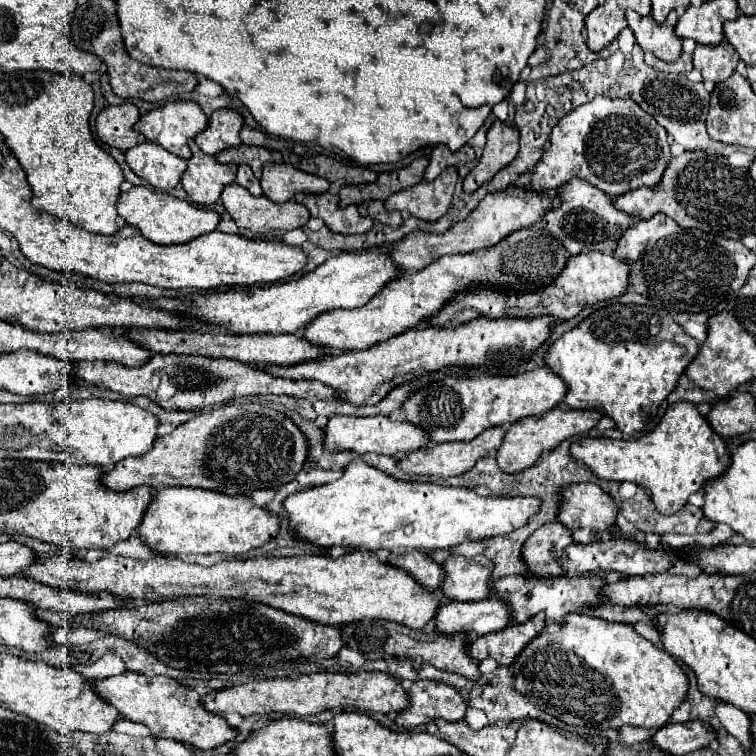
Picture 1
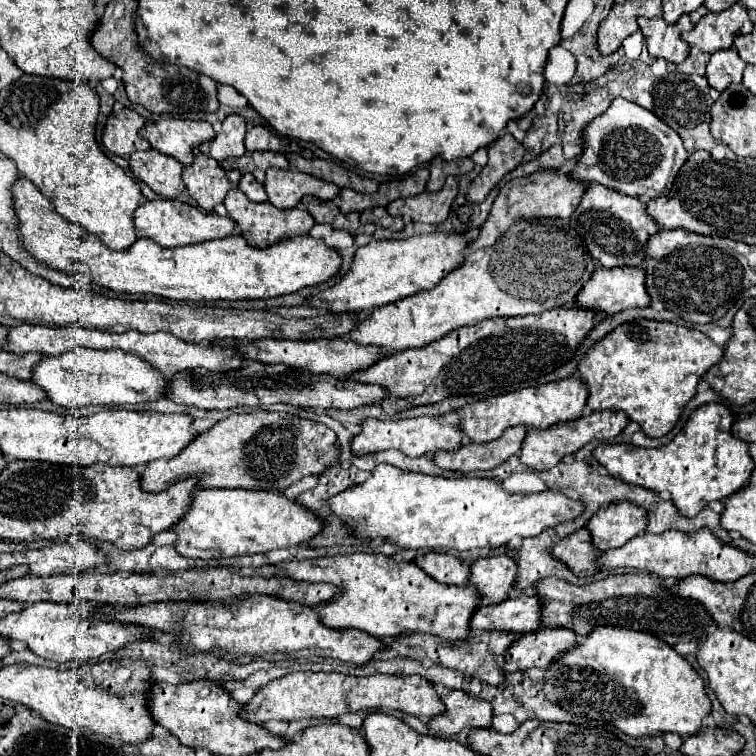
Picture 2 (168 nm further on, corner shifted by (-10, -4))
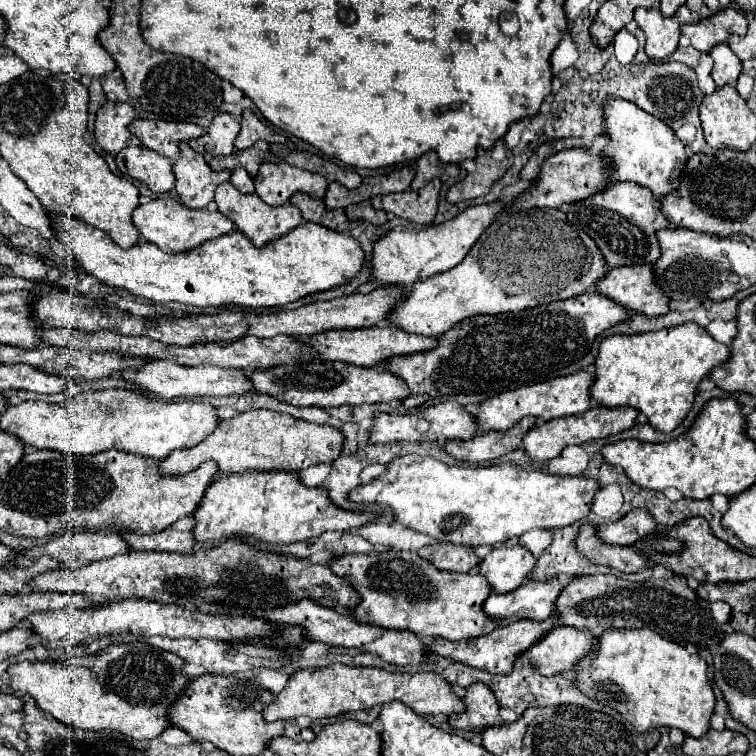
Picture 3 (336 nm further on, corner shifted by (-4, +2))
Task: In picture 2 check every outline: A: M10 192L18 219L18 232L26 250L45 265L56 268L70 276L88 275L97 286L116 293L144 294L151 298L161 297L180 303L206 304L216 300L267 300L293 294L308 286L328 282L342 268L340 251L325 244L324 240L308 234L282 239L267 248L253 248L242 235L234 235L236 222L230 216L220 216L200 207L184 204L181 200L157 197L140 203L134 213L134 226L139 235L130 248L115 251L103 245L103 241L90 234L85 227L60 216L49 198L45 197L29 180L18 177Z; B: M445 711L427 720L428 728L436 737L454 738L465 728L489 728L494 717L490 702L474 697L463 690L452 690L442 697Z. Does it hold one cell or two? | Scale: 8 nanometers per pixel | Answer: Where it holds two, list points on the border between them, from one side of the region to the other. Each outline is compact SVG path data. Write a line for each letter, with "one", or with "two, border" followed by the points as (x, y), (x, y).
A: two, border (233, 234), (227, 237), (177, 247), (163, 247), (146, 236), (139, 236)
B: one

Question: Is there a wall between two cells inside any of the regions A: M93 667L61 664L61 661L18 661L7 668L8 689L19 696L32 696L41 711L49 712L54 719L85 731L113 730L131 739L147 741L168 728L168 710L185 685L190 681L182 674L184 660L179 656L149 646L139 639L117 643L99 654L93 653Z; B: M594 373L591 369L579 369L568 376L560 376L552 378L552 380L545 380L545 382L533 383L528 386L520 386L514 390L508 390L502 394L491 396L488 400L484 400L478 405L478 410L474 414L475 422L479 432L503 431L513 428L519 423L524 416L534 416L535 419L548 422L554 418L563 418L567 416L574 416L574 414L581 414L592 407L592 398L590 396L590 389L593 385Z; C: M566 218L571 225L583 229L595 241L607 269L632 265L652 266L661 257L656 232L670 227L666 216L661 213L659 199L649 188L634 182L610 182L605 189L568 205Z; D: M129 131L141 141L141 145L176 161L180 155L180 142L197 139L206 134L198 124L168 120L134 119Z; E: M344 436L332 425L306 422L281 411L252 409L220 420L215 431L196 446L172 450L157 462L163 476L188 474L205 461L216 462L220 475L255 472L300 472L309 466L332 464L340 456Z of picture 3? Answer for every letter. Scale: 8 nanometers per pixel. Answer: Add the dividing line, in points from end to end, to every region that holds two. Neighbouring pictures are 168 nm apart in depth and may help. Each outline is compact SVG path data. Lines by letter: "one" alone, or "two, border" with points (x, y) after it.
A: one
B: one
C: one
D: one
E: one

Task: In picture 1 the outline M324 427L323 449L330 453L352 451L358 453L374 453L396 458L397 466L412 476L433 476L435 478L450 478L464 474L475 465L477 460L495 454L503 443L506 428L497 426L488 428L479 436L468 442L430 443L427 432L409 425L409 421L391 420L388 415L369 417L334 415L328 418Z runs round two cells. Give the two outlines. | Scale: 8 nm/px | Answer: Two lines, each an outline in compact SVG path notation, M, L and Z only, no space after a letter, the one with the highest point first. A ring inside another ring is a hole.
M334 415L328 419L327 426L323 430L323 449L330 453L352 451L381 454L400 459L409 452L423 448L430 443L427 432L417 426L409 425L409 421L391 420L388 415L369 417Z
M497 426L494 428L488 428L481 432L479 436L473 438L468 442L444 442L442 444L428 443L423 448L413 450L406 456L397 460L397 466L412 476L433 476L435 478L450 478L450 476L457 476L464 474L475 465L477 460L488 457L488 455L495 454L498 448L503 443L503 438L506 434L506 428Z

